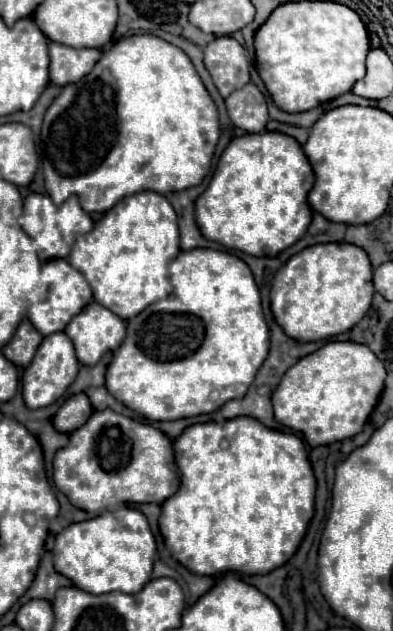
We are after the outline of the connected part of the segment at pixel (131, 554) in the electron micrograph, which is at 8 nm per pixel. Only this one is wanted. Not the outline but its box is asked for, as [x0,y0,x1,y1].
[54,508,156,594]

